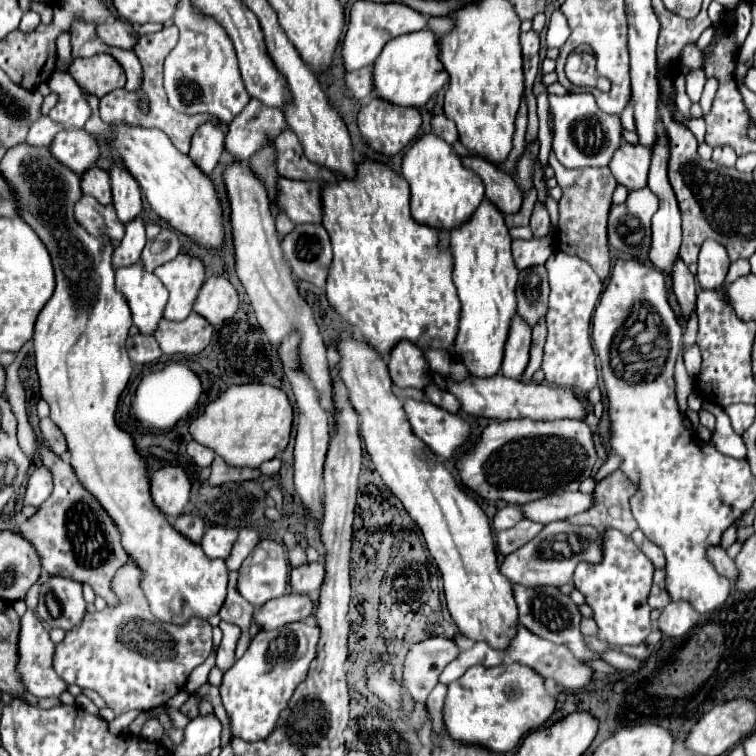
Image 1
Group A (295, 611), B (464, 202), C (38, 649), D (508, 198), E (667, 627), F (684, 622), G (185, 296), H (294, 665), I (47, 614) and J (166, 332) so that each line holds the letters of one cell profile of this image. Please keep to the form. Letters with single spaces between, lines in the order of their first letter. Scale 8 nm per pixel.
A
B
C
D
E F
G
H
I
J

